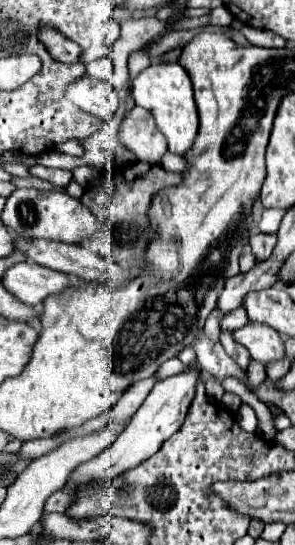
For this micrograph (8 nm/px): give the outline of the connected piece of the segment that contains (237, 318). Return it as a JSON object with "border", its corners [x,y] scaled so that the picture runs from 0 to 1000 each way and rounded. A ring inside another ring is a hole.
{"border":[[[807,565],[807,569],[786,569],[746,583],[746,602],[753,606],[793,606],[807,598],[827,598],[834,591],[841,591],[841,580],[834,580],[827,565]]]}

